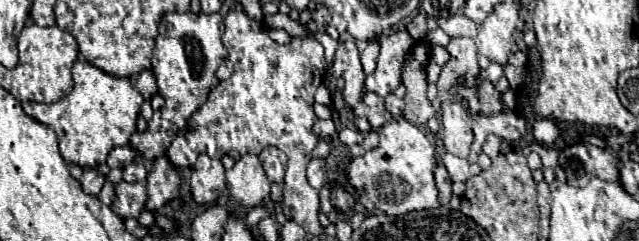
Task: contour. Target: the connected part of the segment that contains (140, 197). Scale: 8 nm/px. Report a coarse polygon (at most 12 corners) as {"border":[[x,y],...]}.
{"border":[[146,182],[116,184],[112,210],[138,218],[146,204]]}

